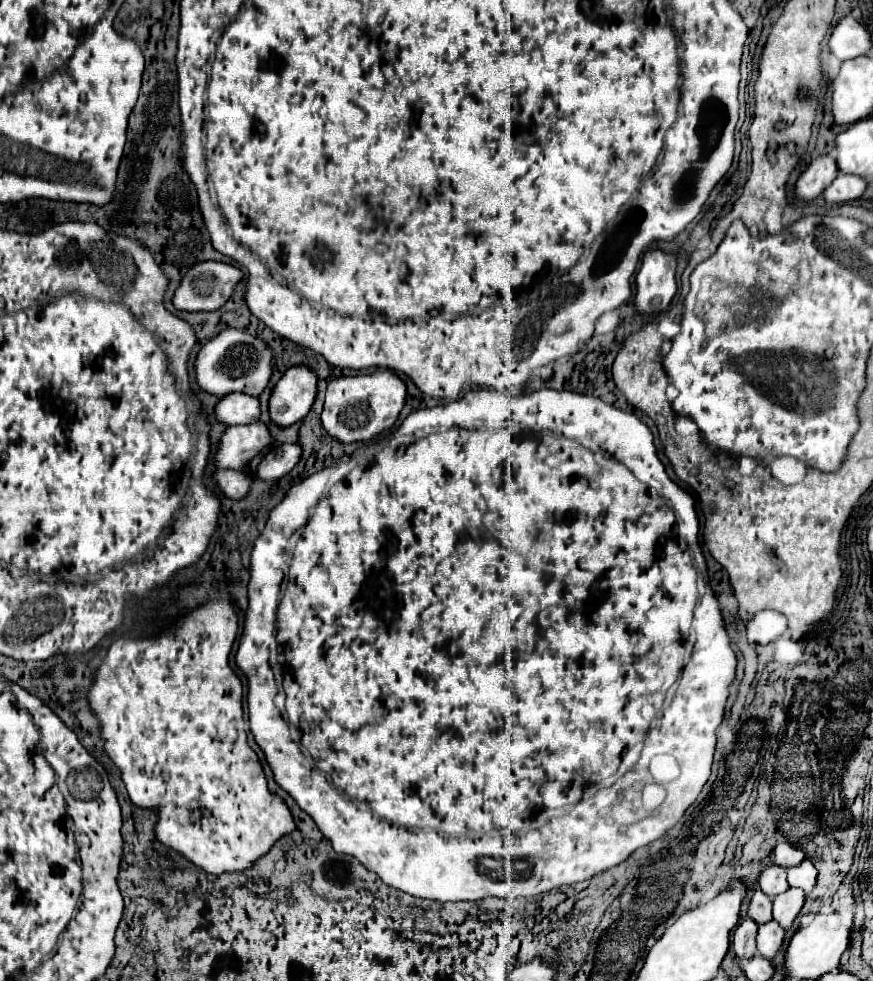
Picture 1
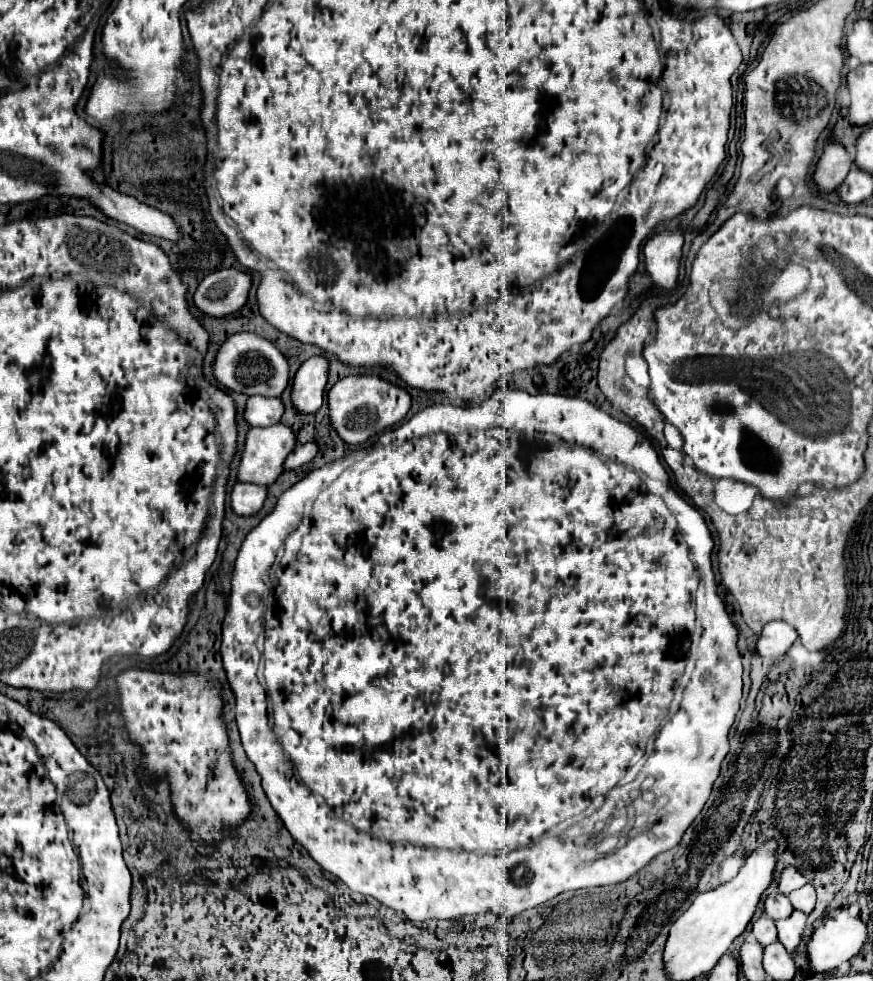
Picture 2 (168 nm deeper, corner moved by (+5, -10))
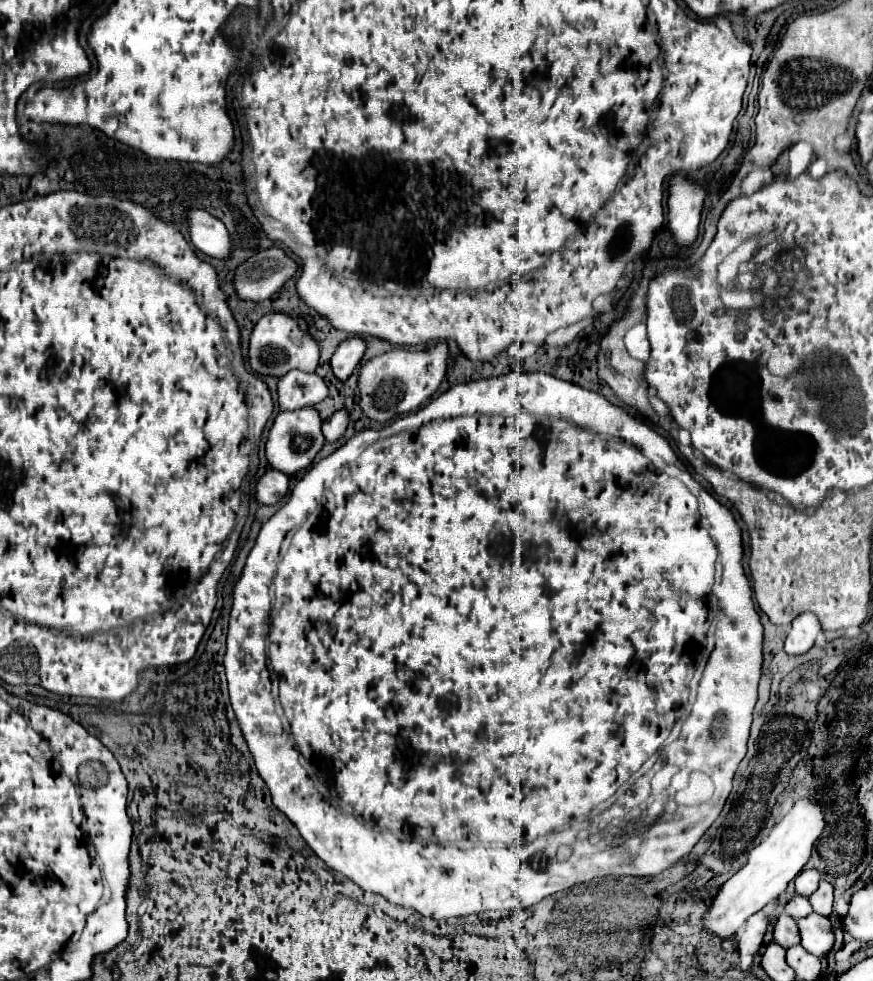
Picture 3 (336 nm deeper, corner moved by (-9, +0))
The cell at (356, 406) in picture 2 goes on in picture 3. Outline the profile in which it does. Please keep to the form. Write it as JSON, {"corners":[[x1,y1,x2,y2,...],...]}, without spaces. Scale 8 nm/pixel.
{"corners":[[439,344,437,350,411,352,395,348,381,356,371,358,359,370,359,406,363,414,375,422,391,422,397,416,413,412,439,388,445,376,447,344]]}

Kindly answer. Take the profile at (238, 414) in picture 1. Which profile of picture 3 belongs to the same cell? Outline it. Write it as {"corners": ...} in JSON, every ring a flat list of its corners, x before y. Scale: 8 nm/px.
{"corners":[[291,370,277,382,277,402,281,410,299,410,327,398,327,384,317,374]]}

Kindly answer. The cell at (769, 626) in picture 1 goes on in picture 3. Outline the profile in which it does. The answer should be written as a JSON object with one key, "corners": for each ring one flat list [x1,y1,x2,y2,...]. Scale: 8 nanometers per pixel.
{"corners":[[799,614,793,622,791,622,791,630,785,638,785,652,787,654,805,654,813,644,817,634,821,632,819,620,815,618,815,614]]}

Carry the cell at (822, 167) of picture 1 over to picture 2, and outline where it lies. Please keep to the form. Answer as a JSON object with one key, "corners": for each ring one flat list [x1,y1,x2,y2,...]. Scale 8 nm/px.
{"corners":[[831,140,825,146,825,152,819,160,817,172,815,172,815,182,821,192,831,192,839,188,853,168,853,156,845,150,843,144]]}

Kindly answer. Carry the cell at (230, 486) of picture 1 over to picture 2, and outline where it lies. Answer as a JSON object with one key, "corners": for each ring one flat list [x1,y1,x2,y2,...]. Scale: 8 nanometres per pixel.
{"corners":[[237,482,231,492,231,508,239,516,253,516,263,508,267,498,267,488,247,482]]}

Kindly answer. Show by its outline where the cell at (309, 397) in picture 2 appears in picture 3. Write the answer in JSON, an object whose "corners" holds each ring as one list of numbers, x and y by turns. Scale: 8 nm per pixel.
{"corners":[[347,338,343,340,333,356,331,356,331,370,333,370,333,376,341,382,345,382,351,372,355,370,355,366,359,364,361,356,365,352,365,342,361,338]]}

